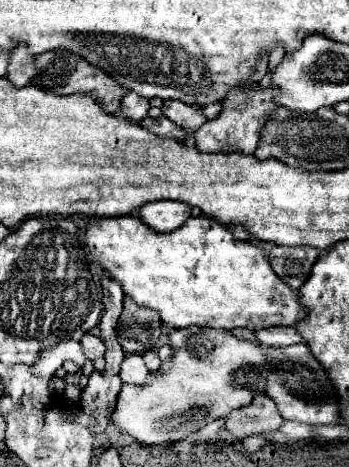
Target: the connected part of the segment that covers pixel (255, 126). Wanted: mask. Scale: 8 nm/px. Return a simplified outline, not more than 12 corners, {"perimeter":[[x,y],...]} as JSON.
{"perimeter":[[275,88],[231,92],[195,132],[199,152],[253,154],[281,104]]}

